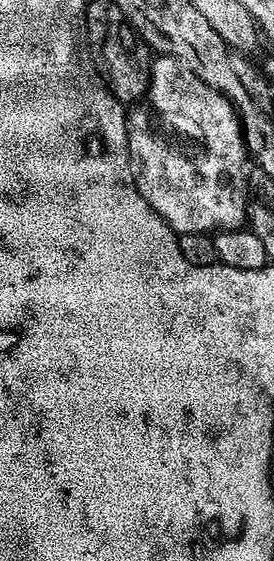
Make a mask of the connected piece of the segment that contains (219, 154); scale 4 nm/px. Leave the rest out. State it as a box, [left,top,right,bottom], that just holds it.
[126,54,250,236]

